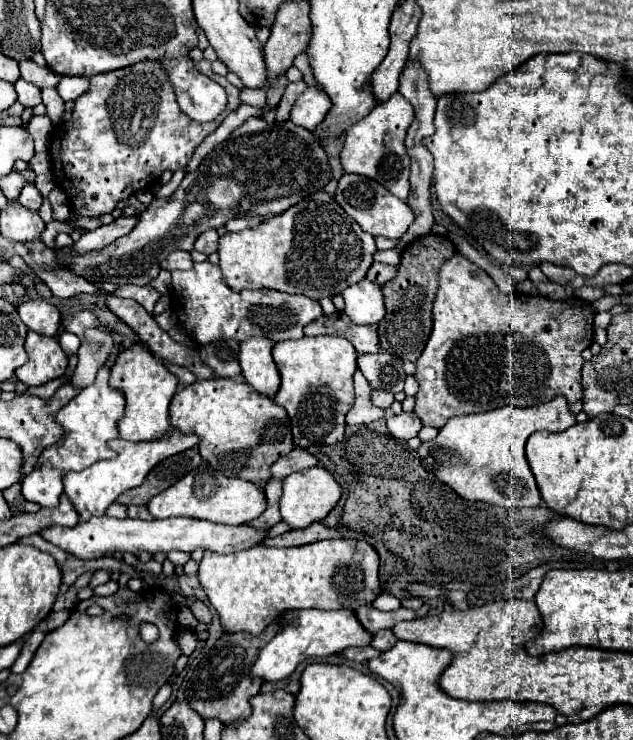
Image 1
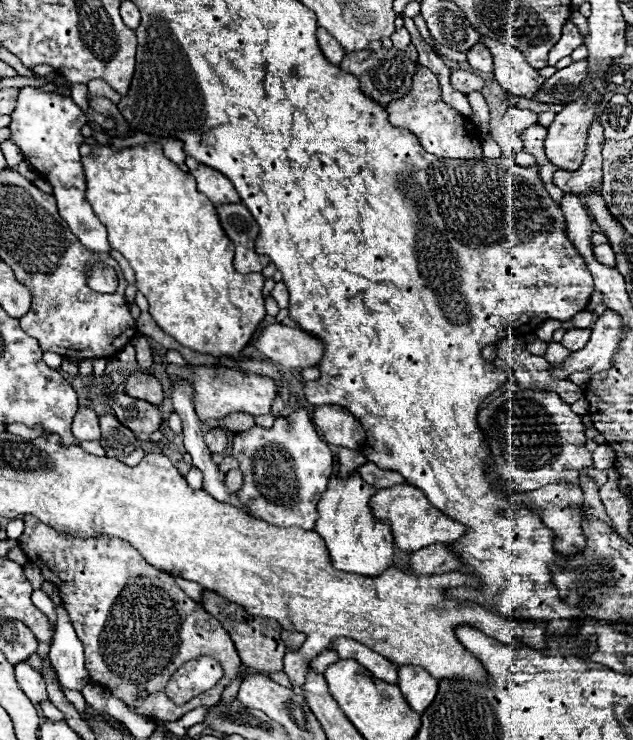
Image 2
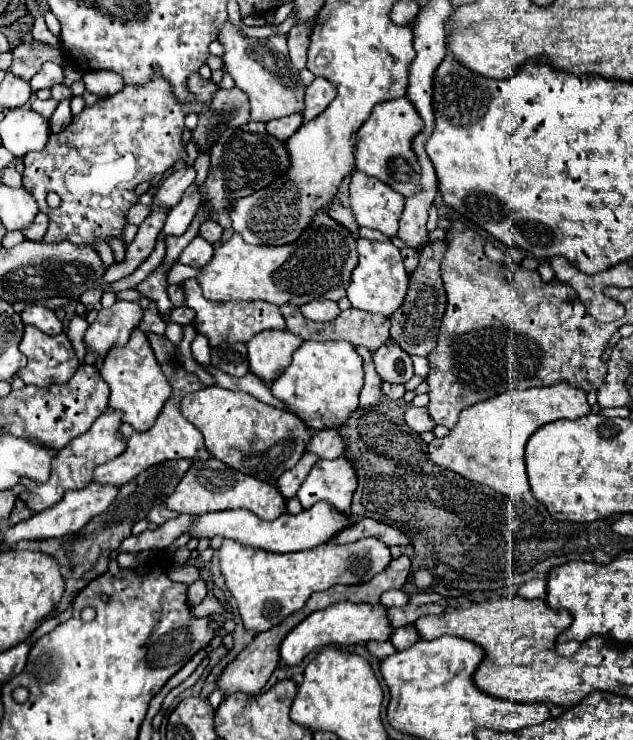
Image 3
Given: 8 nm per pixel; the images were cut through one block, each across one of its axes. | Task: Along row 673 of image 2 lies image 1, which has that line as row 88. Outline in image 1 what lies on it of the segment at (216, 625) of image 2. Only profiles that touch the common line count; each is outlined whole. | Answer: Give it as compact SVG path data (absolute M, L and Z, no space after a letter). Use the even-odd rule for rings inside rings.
M162 60L136 62L90 78L88 92L74 100L72 118L56 124L50 132L54 182L68 196L72 216L108 214L116 202L158 182L164 170L182 170L196 146L240 106L240 90L224 76L218 76L208 60L194 62L194 68L218 82L228 94L228 108L220 118L206 124L190 120L180 110Z

